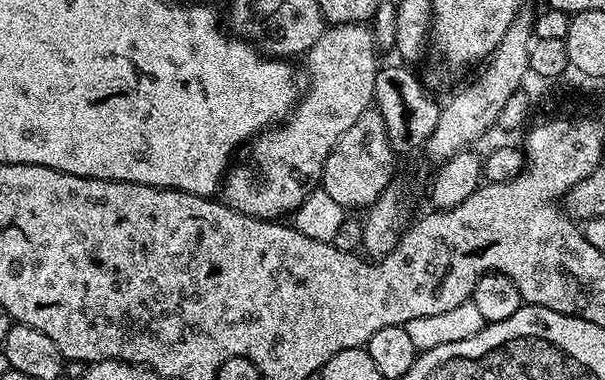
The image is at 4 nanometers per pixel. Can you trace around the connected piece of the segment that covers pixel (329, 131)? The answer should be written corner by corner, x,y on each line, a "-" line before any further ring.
327,25
320,40
304,55
310,91
301,95
285,122
254,135
231,161
220,191
221,201
253,218
278,220
283,217
281,214
293,215
300,203
319,189
325,161
337,141
360,120
364,111
371,109
380,69
377,56
369,25

